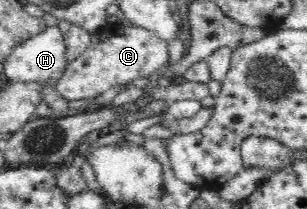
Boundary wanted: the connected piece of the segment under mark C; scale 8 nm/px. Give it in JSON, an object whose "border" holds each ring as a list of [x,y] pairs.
{"border":[[[119,27],[110,35],[92,35],[87,49],[76,54],[58,82],[57,92],[67,100],[82,100],[105,94],[115,85],[127,85],[139,77],[150,77],[169,61],[169,42],[139,27]]]}

